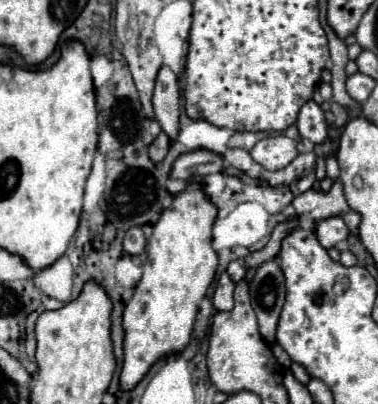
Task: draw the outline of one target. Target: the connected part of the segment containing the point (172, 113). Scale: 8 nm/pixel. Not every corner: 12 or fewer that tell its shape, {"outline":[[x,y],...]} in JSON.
{"outline":[[158,72],[152,102],[170,142],[178,136],[178,76]]}

